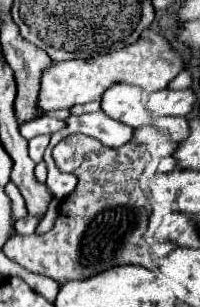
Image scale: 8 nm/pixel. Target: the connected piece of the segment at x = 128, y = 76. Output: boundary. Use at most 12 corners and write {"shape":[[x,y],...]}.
{"shape":[[154,30],[122,50],[52,62],[42,112],[100,100],[112,84],[162,90],[182,58]]}

